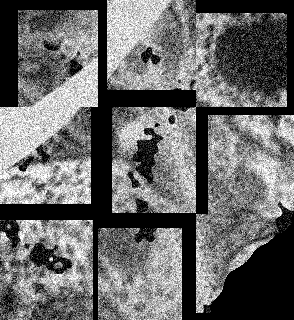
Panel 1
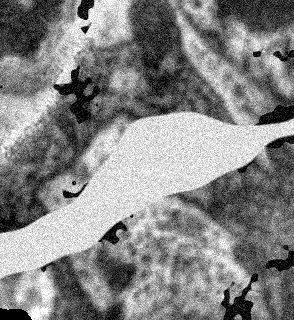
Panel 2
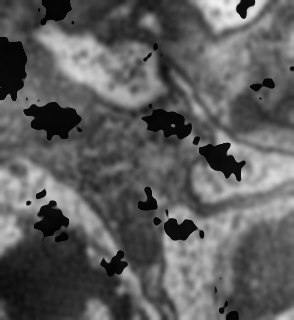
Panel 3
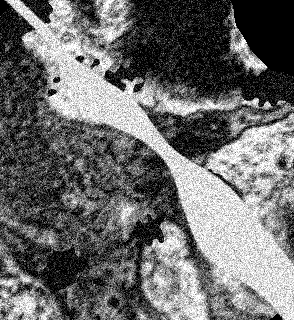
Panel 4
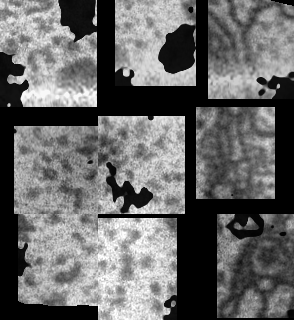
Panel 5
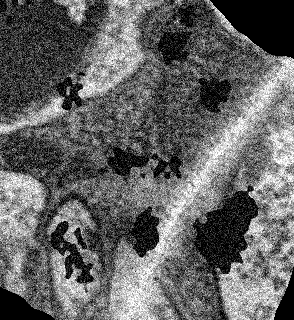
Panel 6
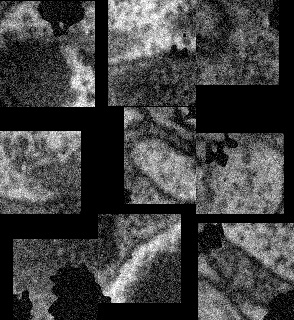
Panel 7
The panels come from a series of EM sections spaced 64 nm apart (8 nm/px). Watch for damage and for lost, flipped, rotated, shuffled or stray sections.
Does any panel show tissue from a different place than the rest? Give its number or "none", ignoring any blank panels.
5

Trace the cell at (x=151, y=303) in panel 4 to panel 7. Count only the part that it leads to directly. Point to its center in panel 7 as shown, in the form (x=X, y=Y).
(x=182, y=177)

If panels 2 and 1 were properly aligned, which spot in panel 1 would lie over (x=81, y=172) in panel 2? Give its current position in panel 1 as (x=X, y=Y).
(x=45, y=183)

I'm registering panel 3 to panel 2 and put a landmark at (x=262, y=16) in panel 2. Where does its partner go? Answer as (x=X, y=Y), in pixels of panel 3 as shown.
(x=31, y=259)

